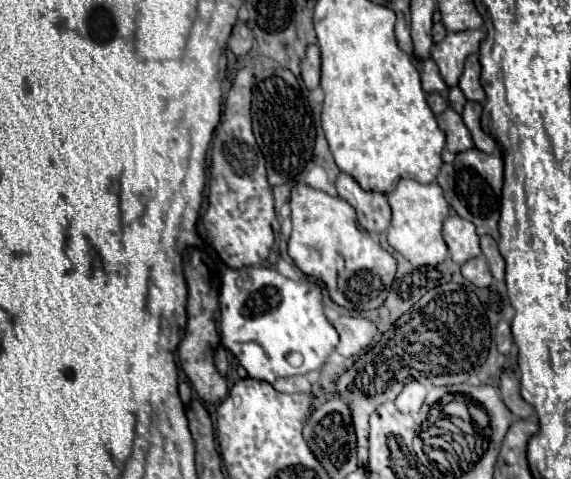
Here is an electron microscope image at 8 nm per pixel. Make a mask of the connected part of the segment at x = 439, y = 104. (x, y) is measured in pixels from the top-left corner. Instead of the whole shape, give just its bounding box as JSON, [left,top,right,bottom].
[426,93,448,115]

